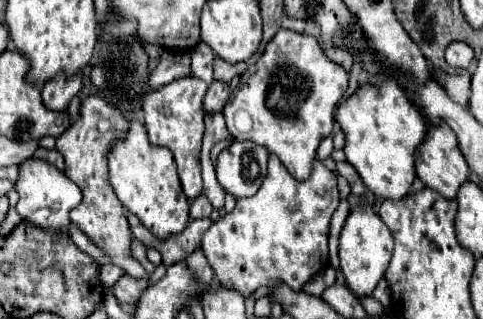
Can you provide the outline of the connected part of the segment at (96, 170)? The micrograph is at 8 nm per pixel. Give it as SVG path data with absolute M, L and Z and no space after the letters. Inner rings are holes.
M99 95L87 97L81 103L79 119L65 133L57 137L57 151L65 159L65 175L69 175L83 193L81 205L71 213L73 225L77 225L91 239L91 243L95 243L111 259L113 265L119 265L131 277L145 279L147 277L145 269L131 255L133 235L127 223L127 211L121 205L121 201L117 201L117 195L109 183L107 173L109 141L113 141L113 137L121 137L121 133L125 133L125 125L127 119L123 117L117 105L105 101Z

